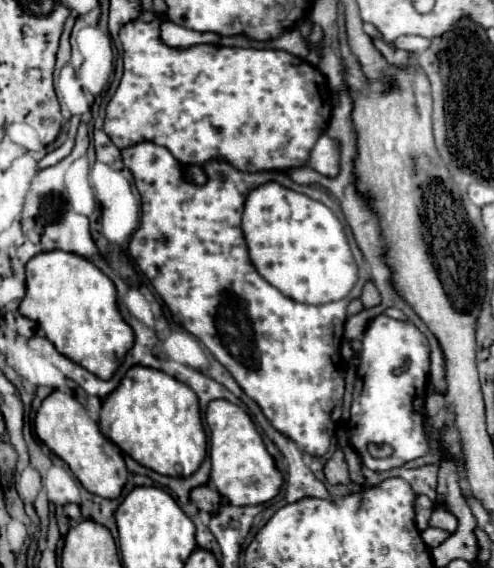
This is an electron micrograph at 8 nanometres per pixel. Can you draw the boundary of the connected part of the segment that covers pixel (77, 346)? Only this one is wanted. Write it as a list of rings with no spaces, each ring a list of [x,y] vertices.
[[[43,251],[29,259],[25,287],[27,287],[27,295],[19,307],[21,315],[33,319],[45,331],[45,337],[57,347],[59,353],[63,353],[71,361],[79,363],[87,371],[95,373],[97,377],[111,379],[113,373],[117,371],[119,363],[123,361],[125,353],[133,347],[133,341],[135,341],[133,329],[125,323],[125,319],[119,313],[117,289],[115,289],[113,281],[103,271],[99,271],[91,261],[87,261],[75,253]]]

